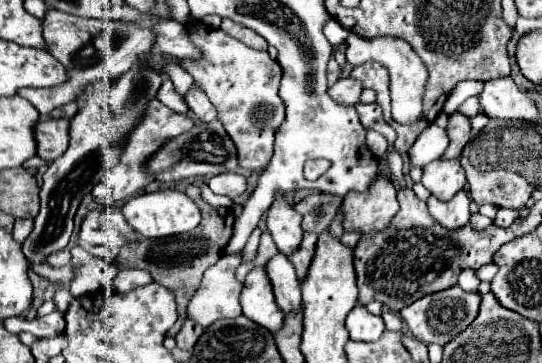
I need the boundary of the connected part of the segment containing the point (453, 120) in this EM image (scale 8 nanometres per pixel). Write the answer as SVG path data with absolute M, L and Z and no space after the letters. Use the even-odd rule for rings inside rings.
M454 112L450 116L450 122L448 122L448 138L450 138L450 146L444 154L444 158L458 158L462 154L462 148L468 144L470 140L470 118L468 116L462 116L460 112Z

